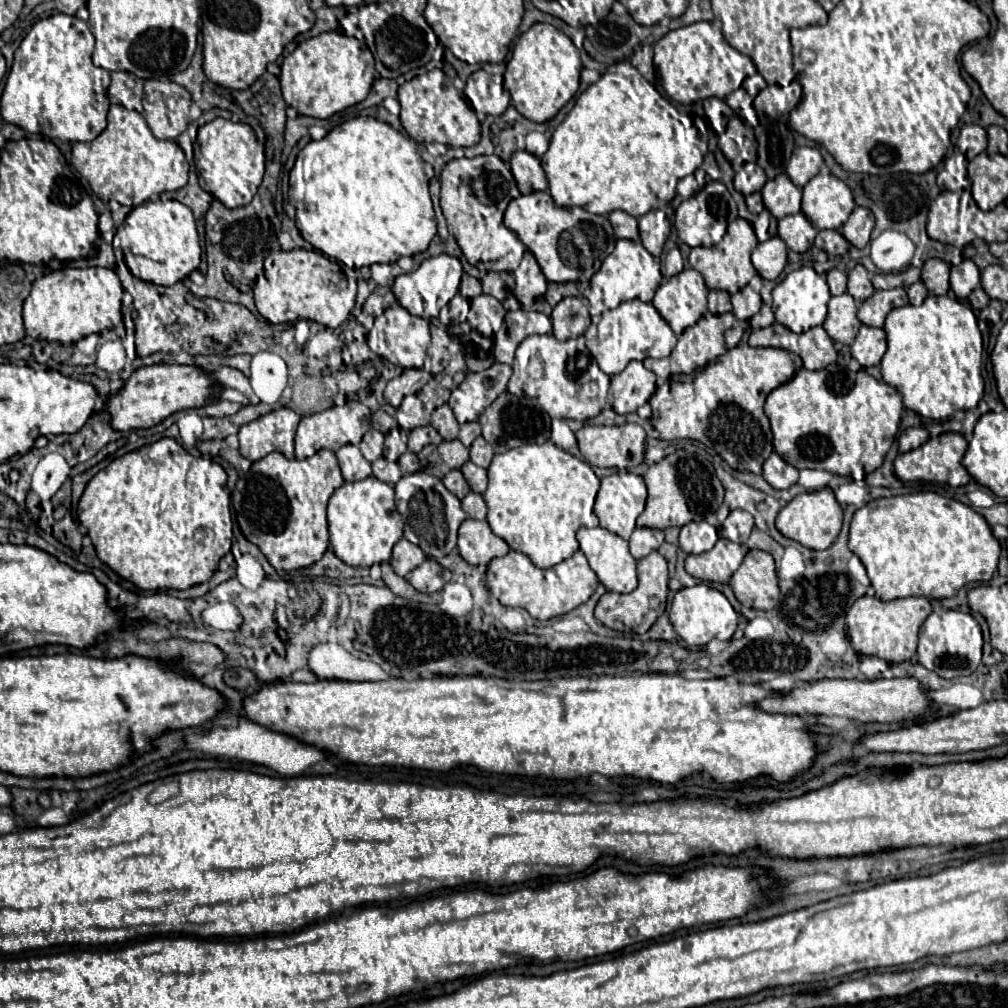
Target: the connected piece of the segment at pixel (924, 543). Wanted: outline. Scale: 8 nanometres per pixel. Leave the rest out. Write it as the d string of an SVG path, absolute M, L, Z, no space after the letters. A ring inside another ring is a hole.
M931 491L877 498L859 508L851 520L849 550L863 562L879 600L895 600L907 596L925 596L937 600L951 598L969 582L989 582L997 570L1001 554L1001 546L981 514L977 514L971 506Z

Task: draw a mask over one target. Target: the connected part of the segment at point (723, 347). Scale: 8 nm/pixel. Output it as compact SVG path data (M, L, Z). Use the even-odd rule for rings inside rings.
M733 312L705 314L697 324L693 324L691 328L687 328L687 332L683 332L679 336L679 342L673 348L671 356L661 359L646 358L643 364L647 369L653 370L656 375L656 383L660 386L673 375L691 374L695 370L703 368L707 362L721 356L723 352L727 352L729 348L735 348L739 344L739 340L741 340L741 334L743 334L743 330L739 326L739 320L735 320ZM657 366L661 366L661 368L657 368ZM657 370L661 370L661 372L657 372Z

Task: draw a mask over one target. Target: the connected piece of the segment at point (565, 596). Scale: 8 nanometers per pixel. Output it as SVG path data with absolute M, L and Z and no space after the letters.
M511 550L507 556L495 558L489 562L487 568L487 586L489 592L503 604L503 606L521 606L537 620L549 620L555 616L563 616L575 610L579 604L587 602L595 592L599 580L591 570L583 552L575 552L571 558L563 560L561 564L550 569L537 568L529 556Z

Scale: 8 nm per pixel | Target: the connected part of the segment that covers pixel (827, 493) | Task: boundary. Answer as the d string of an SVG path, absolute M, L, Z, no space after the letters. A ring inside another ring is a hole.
M823 488L823 490L817 490L817 492L805 492L805 494L799 494L795 496L777 516L777 530L811 548L811 550L827 550L833 542L835 542L835 536L839 534L839 528L841 528L841 520L843 520L843 512L835 500L835 494L831 488Z

